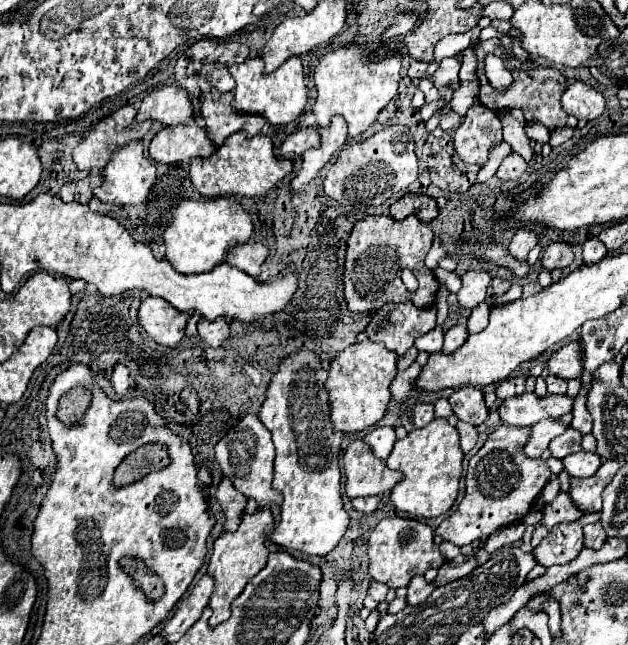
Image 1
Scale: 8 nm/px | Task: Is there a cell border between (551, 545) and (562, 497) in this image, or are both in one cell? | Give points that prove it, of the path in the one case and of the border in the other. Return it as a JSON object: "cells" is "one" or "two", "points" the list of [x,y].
{"cells":"two","points":[[550,530],[553,529],[555,525],[559,525],[559,523],[576,521],[577,519],[580,519],[582,516],[584,516],[585,513]]}

